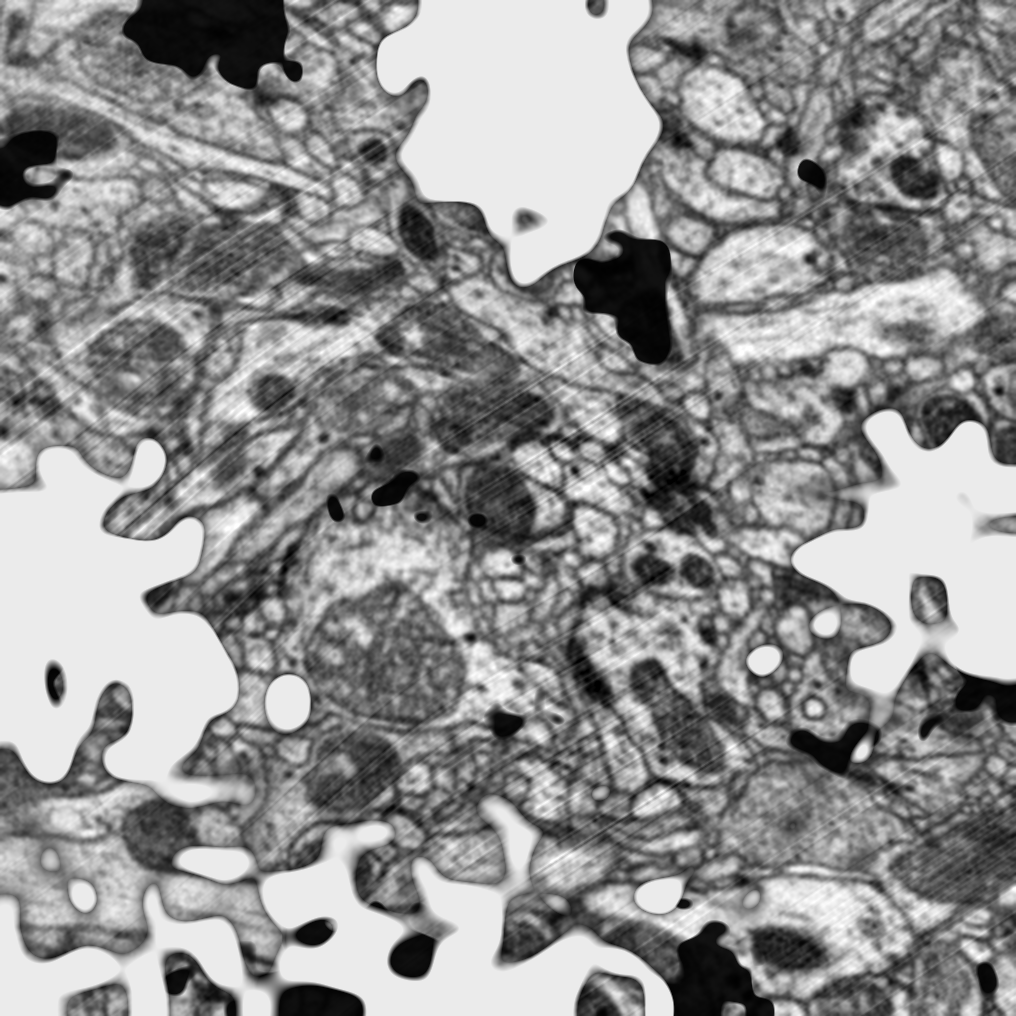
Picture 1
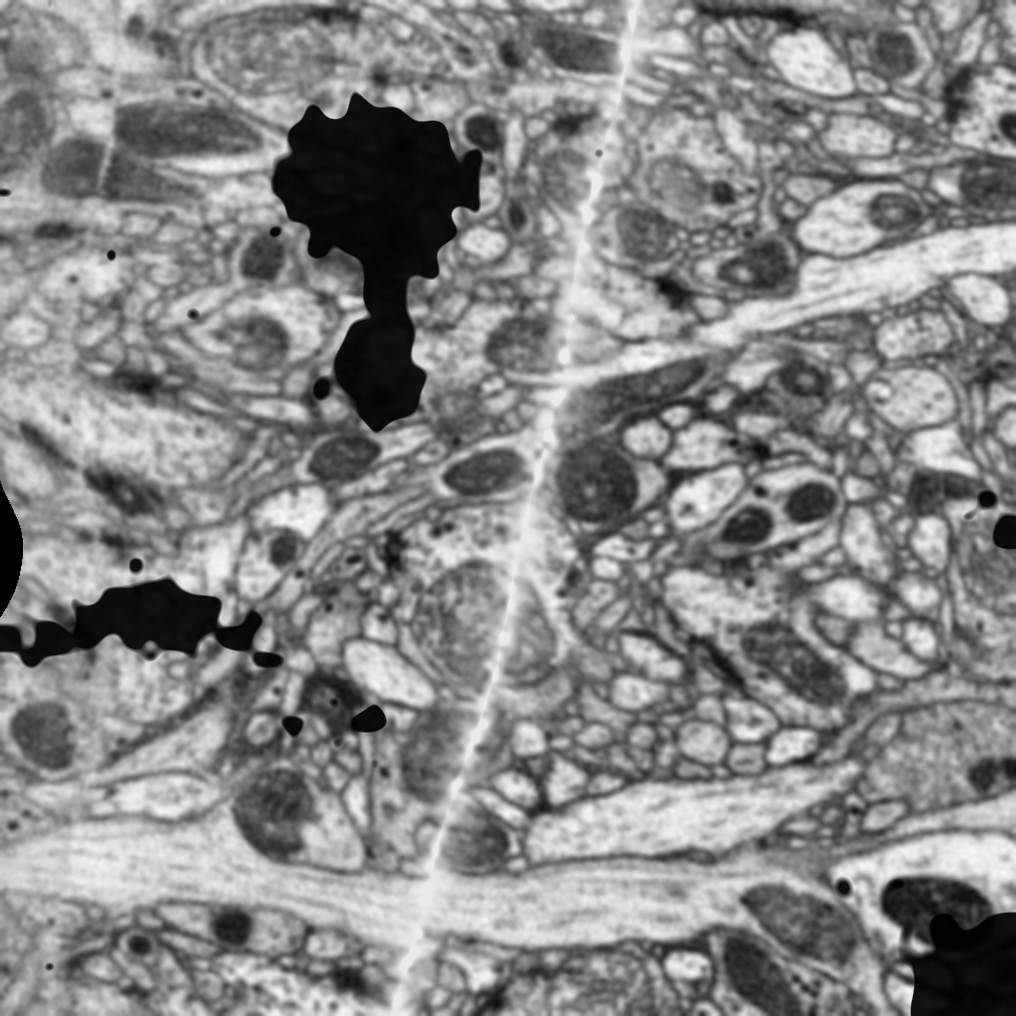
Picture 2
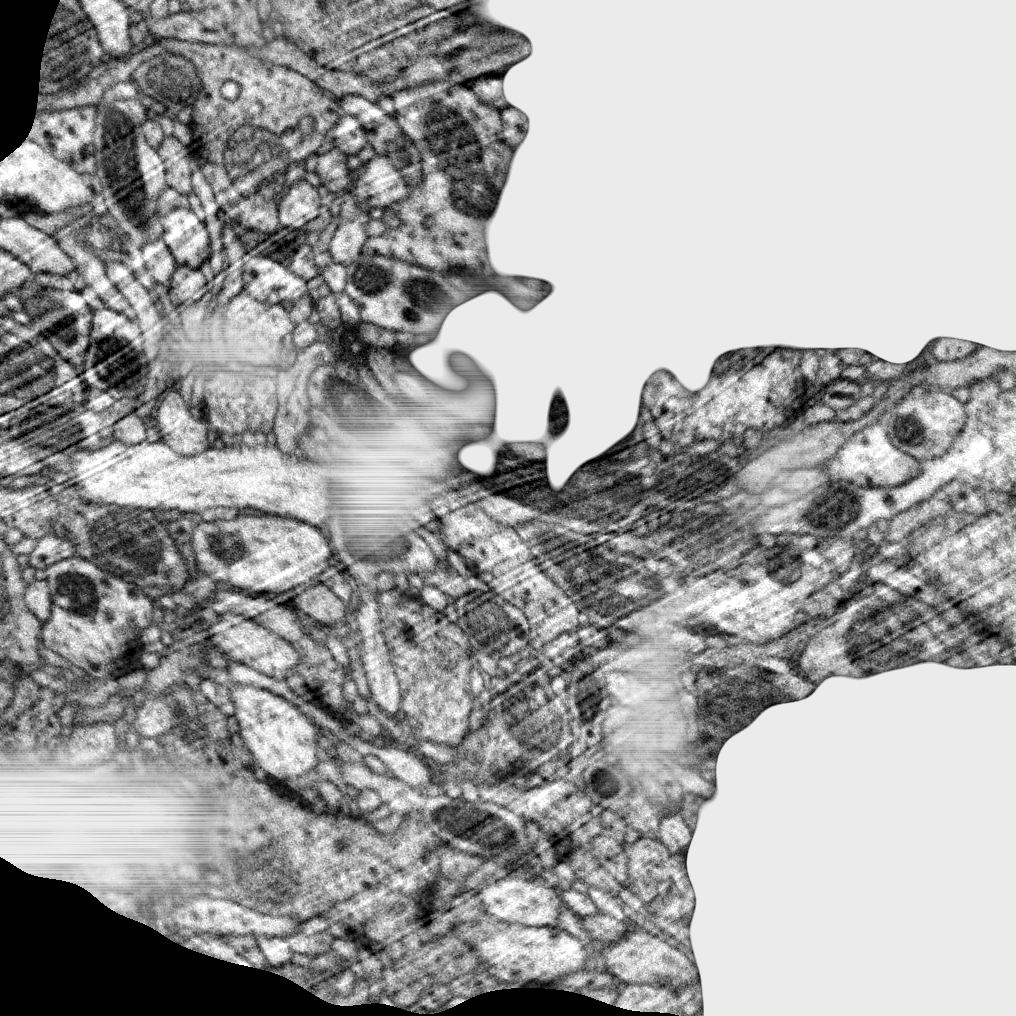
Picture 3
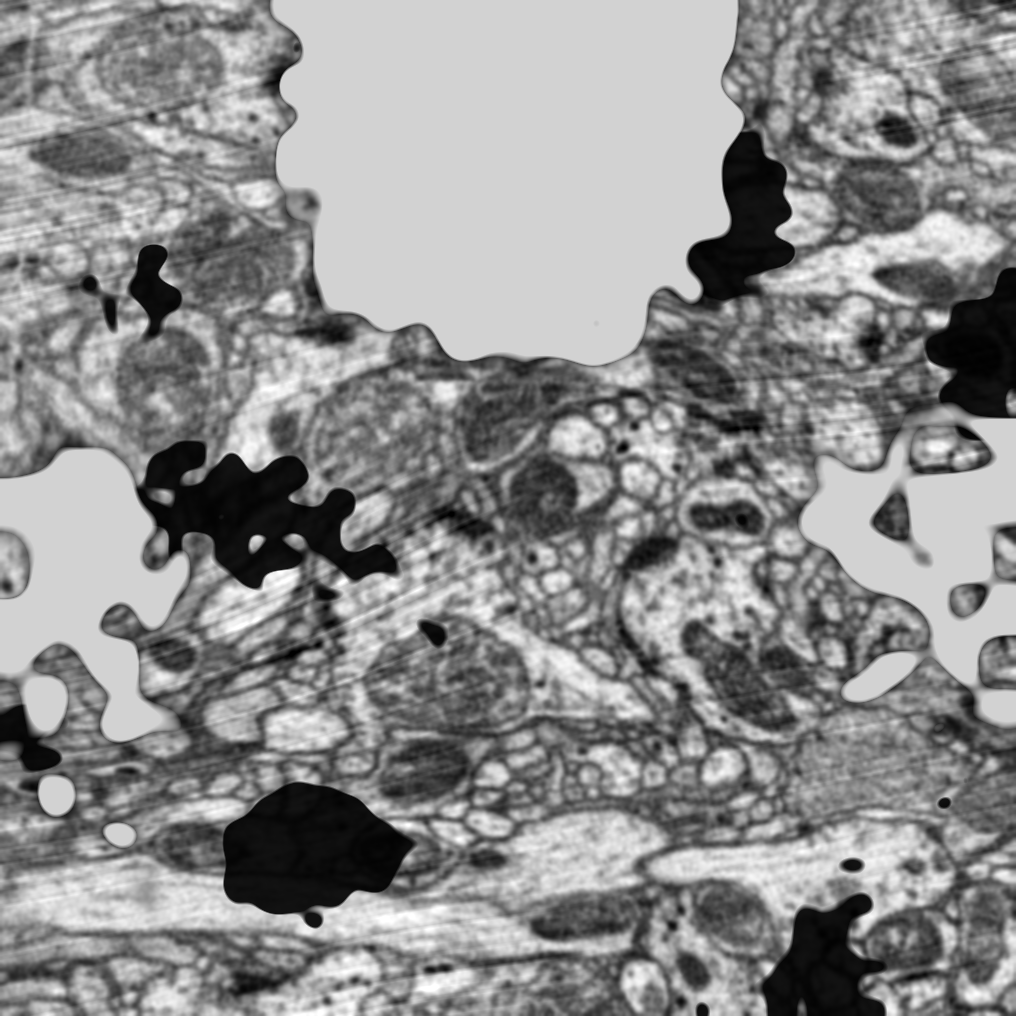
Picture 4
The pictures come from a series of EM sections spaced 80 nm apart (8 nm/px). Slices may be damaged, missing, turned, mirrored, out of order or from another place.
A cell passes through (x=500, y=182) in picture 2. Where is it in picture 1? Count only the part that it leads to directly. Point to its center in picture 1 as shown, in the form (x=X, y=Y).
(x=346, y=219)

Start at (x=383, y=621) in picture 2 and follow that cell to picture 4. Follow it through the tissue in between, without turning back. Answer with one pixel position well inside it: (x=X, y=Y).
(x=300, y=694)

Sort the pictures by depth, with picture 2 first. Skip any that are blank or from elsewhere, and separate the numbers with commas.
2, 3, 1, 4

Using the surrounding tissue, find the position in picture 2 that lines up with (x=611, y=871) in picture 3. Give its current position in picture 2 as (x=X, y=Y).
(x=460, y=37)

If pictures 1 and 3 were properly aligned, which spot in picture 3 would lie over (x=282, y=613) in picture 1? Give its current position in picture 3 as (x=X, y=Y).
(x=806, y=366)

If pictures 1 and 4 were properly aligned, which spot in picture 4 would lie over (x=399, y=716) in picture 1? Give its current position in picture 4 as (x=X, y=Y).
(x=473, y=722)

